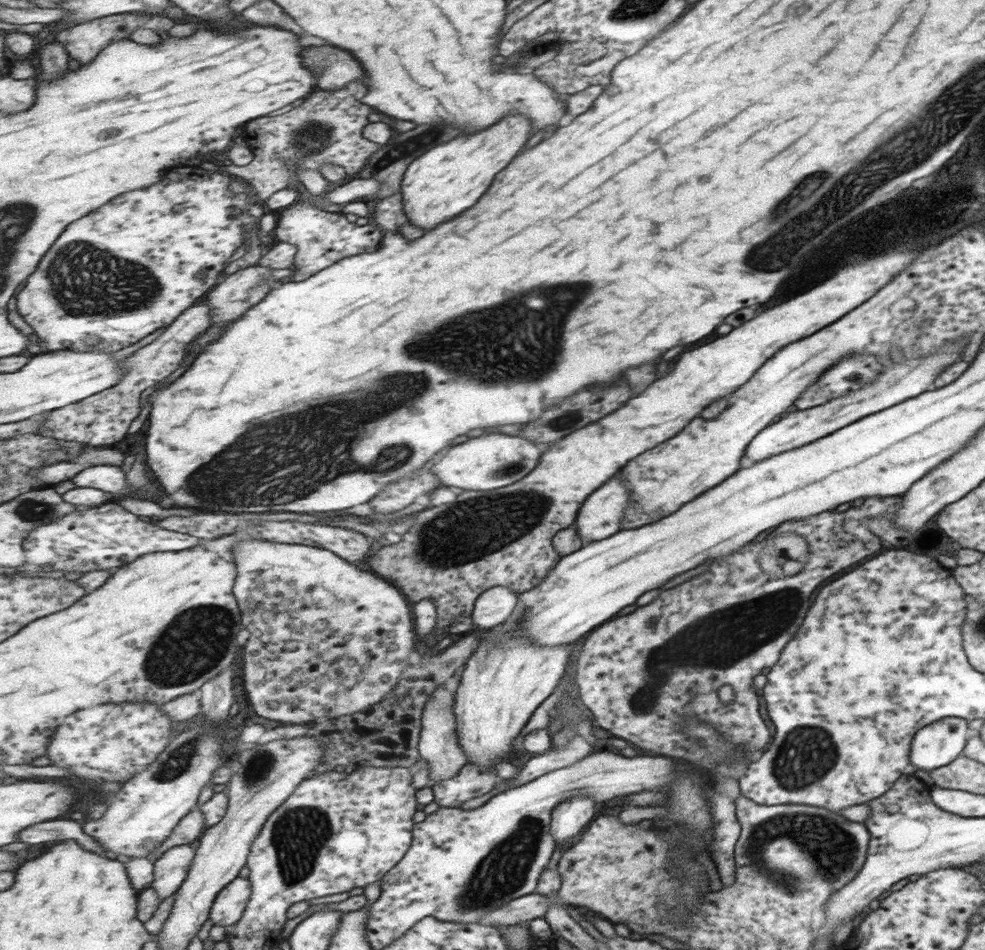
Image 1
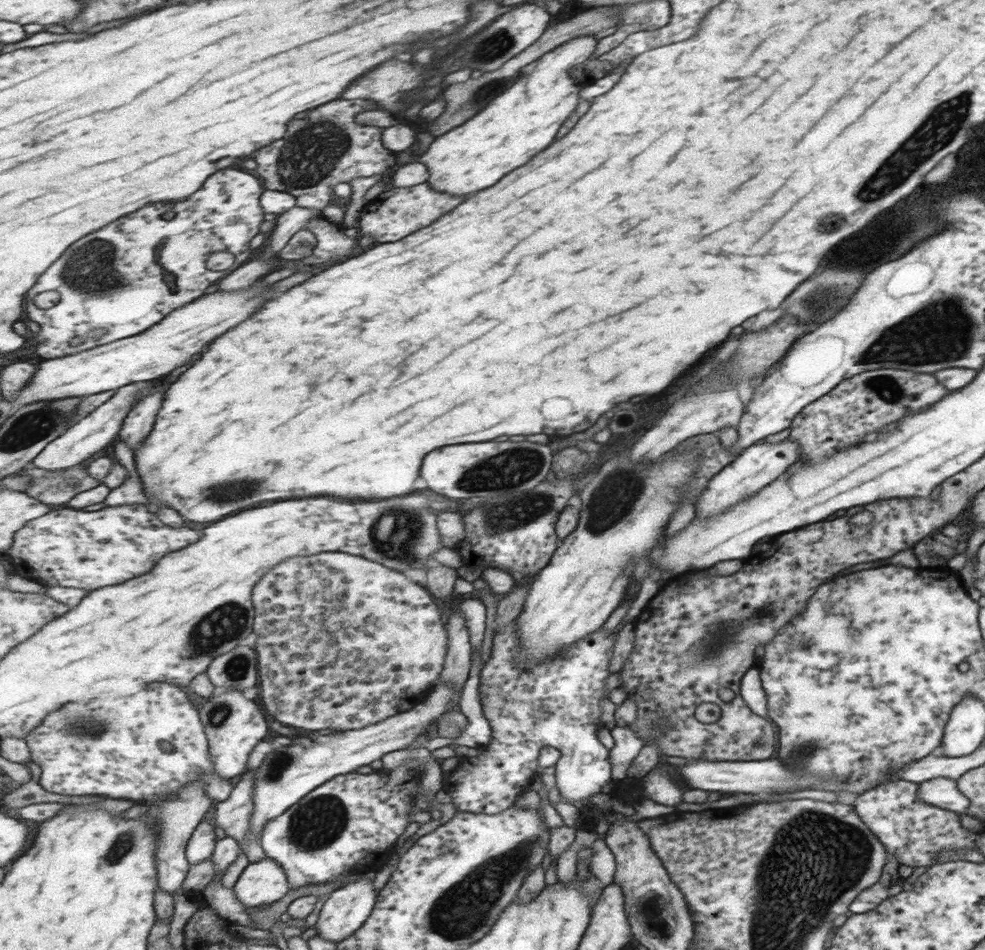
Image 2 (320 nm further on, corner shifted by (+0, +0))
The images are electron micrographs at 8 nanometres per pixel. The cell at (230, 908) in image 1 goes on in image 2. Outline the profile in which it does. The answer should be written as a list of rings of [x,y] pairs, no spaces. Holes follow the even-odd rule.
[[[271,857],[251,863],[243,870],[233,887],[245,908],[271,905],[291,892],[288,872]]]

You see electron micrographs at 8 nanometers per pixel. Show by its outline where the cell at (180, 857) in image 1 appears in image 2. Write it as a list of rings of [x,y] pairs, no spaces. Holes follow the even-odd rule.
[[[212,816],[209,821],[207,819],[201,821],[187,847],[186,855],[190,863],[196,865],[211,858],[221,836],[221,828],[217,826],[215,816]]]

